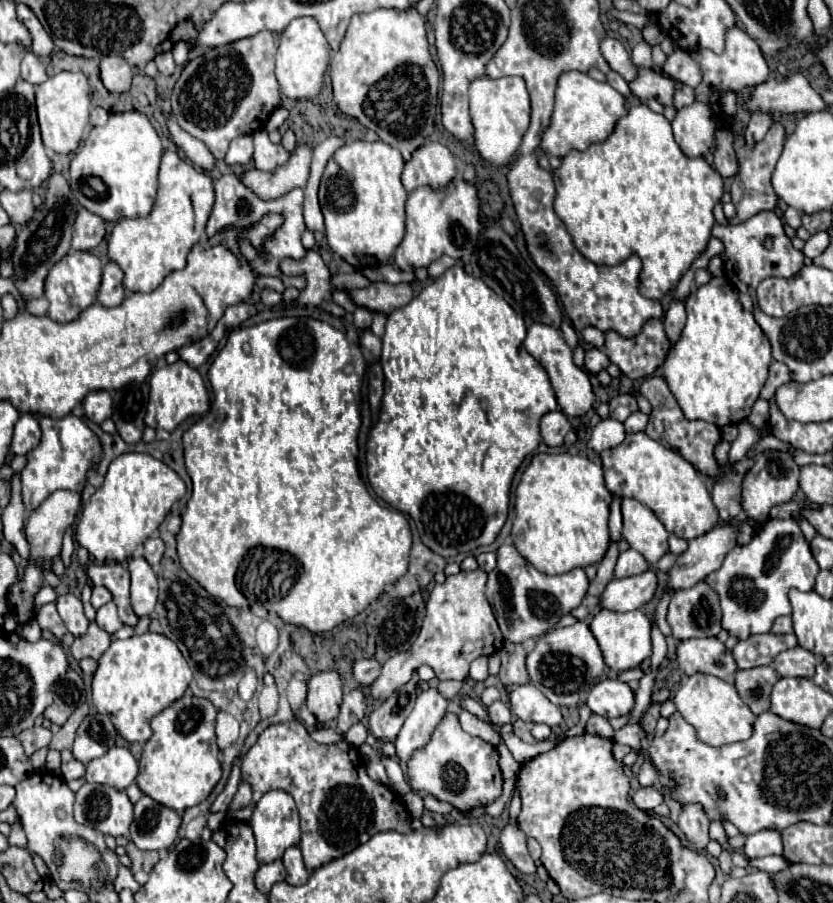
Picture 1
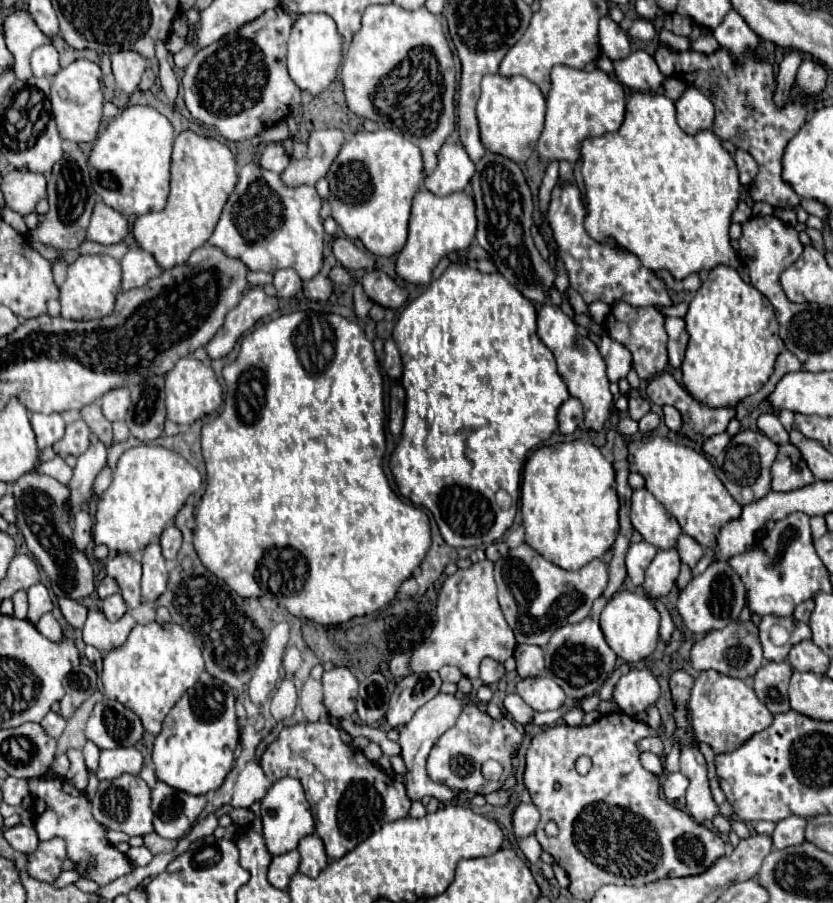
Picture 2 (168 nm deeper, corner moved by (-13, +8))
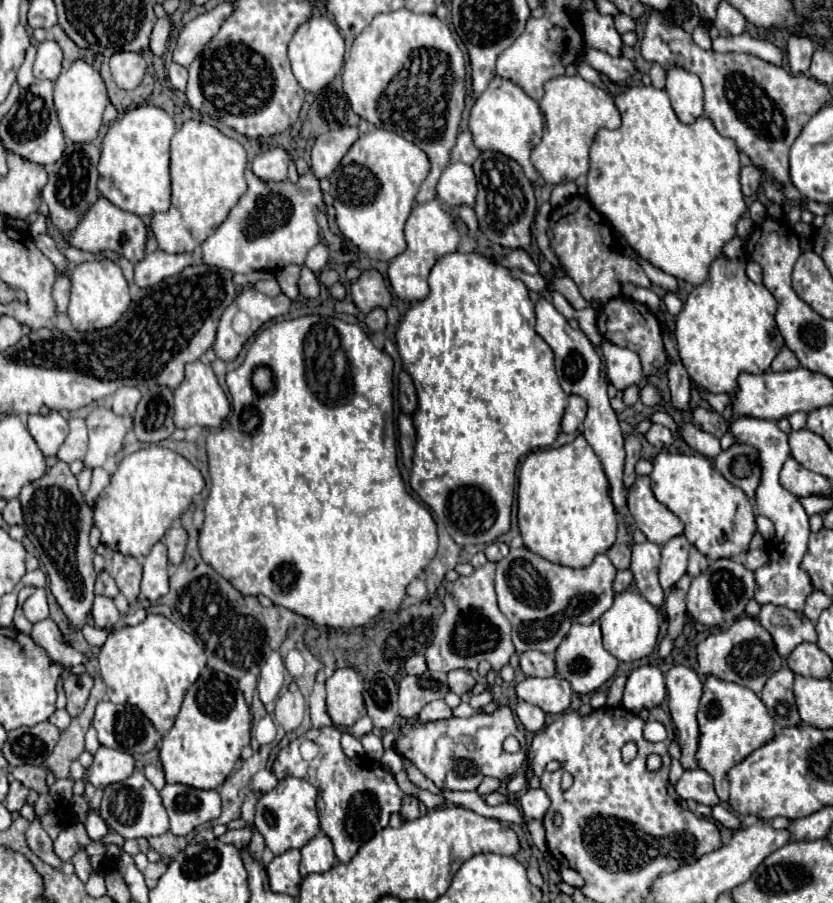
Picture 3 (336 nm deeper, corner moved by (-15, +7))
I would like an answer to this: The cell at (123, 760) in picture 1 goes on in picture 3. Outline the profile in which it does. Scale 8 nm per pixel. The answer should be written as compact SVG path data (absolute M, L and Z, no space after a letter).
M100 746L100 750L94 754L94 764L84 776L84 780L92 782L98 788L104 788L108 784L126 780L132 772L134 772L132 754Z

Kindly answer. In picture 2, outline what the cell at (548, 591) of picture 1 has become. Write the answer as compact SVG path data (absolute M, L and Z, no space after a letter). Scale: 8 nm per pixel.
M526 543L510 549L506 559L498 559L494 573L498 603L516 641L538 647L546 647L558 627L586 619L592 611L594 599L602 595L608 583L608 565L602 559L594 559L578 571L566 571L546 561Z

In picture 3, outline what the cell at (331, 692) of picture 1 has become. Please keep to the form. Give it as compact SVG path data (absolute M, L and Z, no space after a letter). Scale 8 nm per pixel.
M340 668L326 680L326 708L334 726L350 728L358 718L362 718L364 698L362 680L352 668Z

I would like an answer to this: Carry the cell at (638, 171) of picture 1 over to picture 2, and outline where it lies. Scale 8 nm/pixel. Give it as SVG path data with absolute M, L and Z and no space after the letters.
M636 91L626 101L626 119L614 133L590 137L582 143L582 177L586 183L586 231L596 241L608 237L638 259L652 271L668 269L674 279L686 279L692 273L710 271L724 263L738 267L740 259L730 245L728 227L732 213L740 199L738 169L732 155L722 147L720 137L710 129L696 135L684 133L676 123L674 103L664 95L650 95Z

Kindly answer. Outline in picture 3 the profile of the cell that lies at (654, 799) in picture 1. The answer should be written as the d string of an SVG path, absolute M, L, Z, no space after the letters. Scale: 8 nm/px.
M686 770L676 782L676 794L682 800L696 800L698 804L718 806L720 800L712 786L712 776L704 770Z

